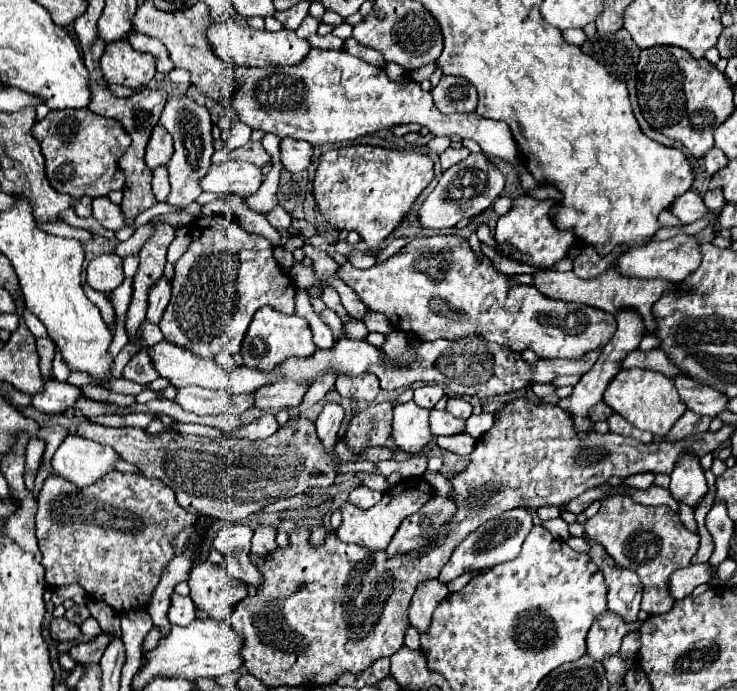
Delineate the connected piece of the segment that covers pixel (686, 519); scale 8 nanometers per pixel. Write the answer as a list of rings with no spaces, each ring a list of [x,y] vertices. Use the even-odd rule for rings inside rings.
[[[680,501],[680,513],[678,513],[680,521],[690,529],[696,531],[696,519],[694,519],[694,509],[690,509],[684,501]]]

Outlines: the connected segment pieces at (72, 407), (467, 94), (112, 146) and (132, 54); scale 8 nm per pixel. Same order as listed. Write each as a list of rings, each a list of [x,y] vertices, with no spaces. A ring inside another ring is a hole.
[[[42,377],[42,383],[44,383],[44,389],[32,395],[34,409],[38,409],[44,415],[54,415],[64,411],[78,413],[76,401],[82,395],[80,387],[70,385],[66,381],[58,381],[54,377]]]
[[[444,75],[440,83],[432,89],[434,105],[450,115],[450,113],[472,113],[478,105],[476,89],[464,77]]]
[[[58,109],[50,111],[42,121],[36,121],[34,137],[38,137],[40,147],[44,145],[46,177],[56,191],[68,193],[78,201],[82,195],[96,199],[124,187],[126,177],[118,161],[132,139],[120,121],[92,113],[90,109]]]
[[[124,39],[106,45],[100,69],[108,83],[140,89],[152,81],[156,73],[156,63],[154,57],[132,49],[130,43]]]

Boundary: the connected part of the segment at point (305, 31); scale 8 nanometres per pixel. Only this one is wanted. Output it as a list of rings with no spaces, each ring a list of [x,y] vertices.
[[[306,15],[306,19],[302,21],[300,29],[296,31],[296,35],[298,35],[300,39],[308,39],[310,35],[314,35],[314,33],[316,33],[318,25],[320,25],[320,21],[318,21],[316,17],[312,17],[312,15]]]

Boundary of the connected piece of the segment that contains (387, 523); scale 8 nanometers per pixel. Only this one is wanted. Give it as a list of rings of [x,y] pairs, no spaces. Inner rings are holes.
[[[410,477],[410,479],[402,479],[400,483],[396,483],[394,487],[390,487],[384,497],[370,509],[360,509],[348,503],[340,505],[340,513],[342,513],[342,523],[336,531],[338,539],[344,543],[354,543],[360,547],[366,547],[370,551],[384,551],[386,545],[392,541],[396,529],[400,527],[400,523],[416,513],[422,505],[426,505],[432,499],[432,487],[428,485],[428,481],[424,477]]]

